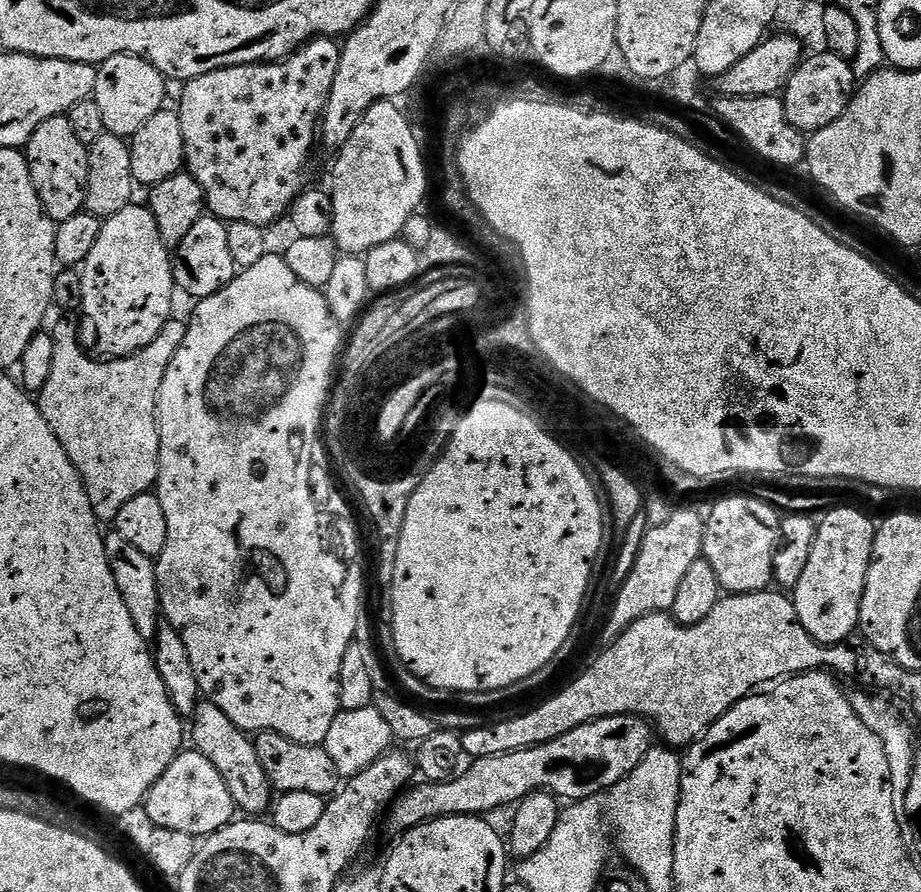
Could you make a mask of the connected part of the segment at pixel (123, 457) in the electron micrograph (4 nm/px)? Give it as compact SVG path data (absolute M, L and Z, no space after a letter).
M170 319L166 326L162 326L162 334L158 334L150 346L132 356L105 359L105 364L88 357L89 353L80 344L75 323L60 324L54 331L54 366L50 366L50 378L46 378L46 386L42 386L38 394L40 413L42 418L46 418L50 430L54 430L54 438L62 442L62 450L66 450L70 462L80 471L90 506L101 522L114 522L118 518L118 510L122 510L130 498L138 498L138 494L155 489L160 469L157 420L160 387L178 346L182 346L182 338L186 338L187 329L183 319Z

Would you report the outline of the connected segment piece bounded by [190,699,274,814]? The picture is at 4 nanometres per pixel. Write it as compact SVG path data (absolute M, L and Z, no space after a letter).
M201 699L196 707L196 713L190 718L190 744L195 751L210 758L214 770L222 774L222 782L226 782L226 790L230 790L230 798L241 813L264 814L269 811L274 800L274 789L266 778L266 770L262 770L262 762L258 762L255 743L249 733L230 722L230 718L226 718L214 702Z

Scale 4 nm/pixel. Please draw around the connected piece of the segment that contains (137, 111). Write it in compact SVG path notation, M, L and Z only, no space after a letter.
M118 54L97 67L91 99L98 102L102 126L107 135L131 138L142 130L148 119L154 118L154 114L165 107L168 85L165 76L150 62L130 54Z

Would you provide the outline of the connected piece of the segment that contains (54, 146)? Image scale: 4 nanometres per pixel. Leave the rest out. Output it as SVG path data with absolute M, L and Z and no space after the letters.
M67 115L46 118L46 122L42 122L28 140L26 155L30 178L34 178L34 190L38 190L38 198L51 220L59 222L85 211L88 150L89 145L78 142Z

